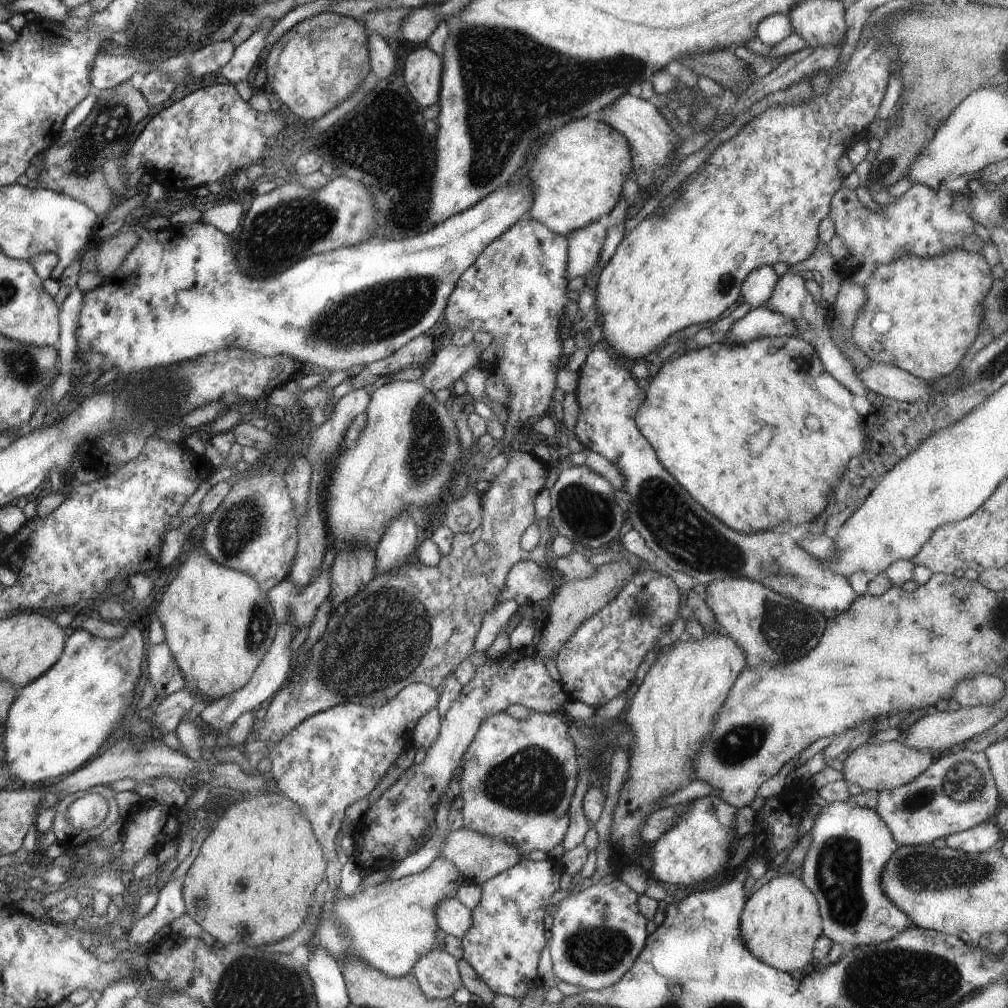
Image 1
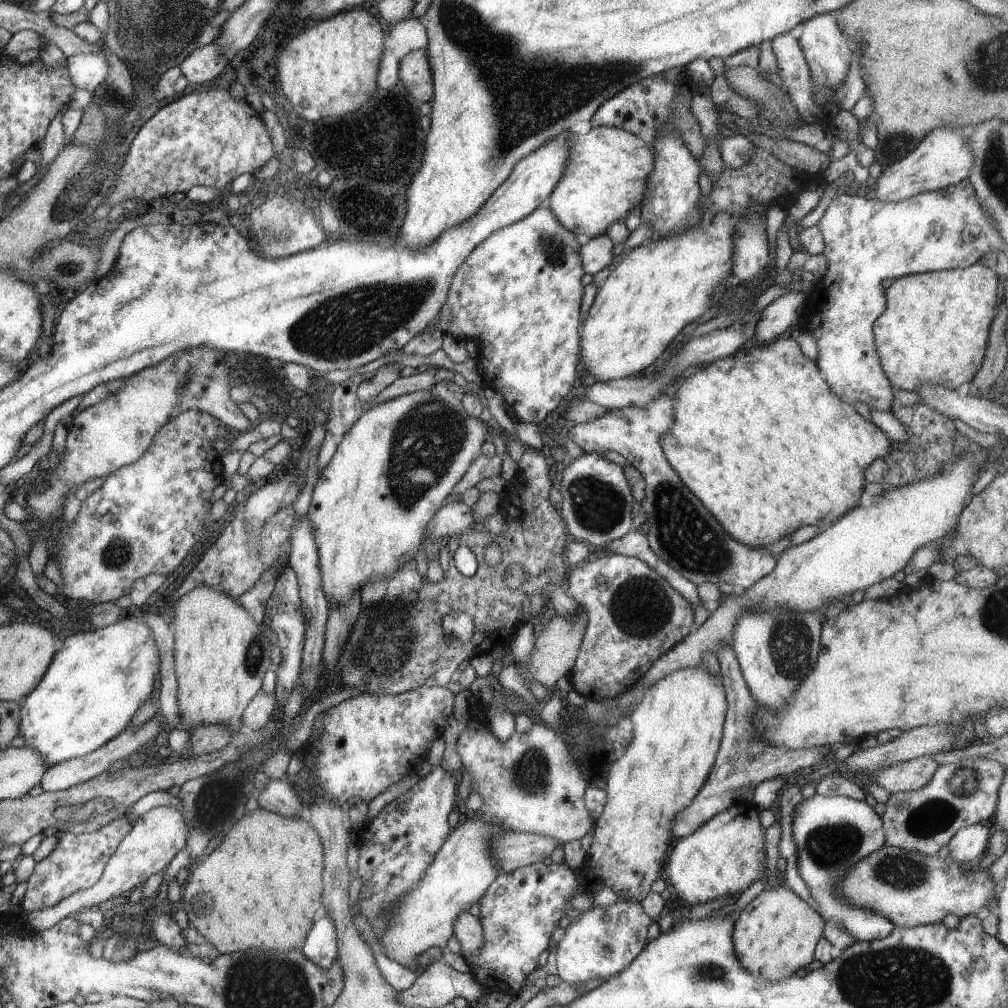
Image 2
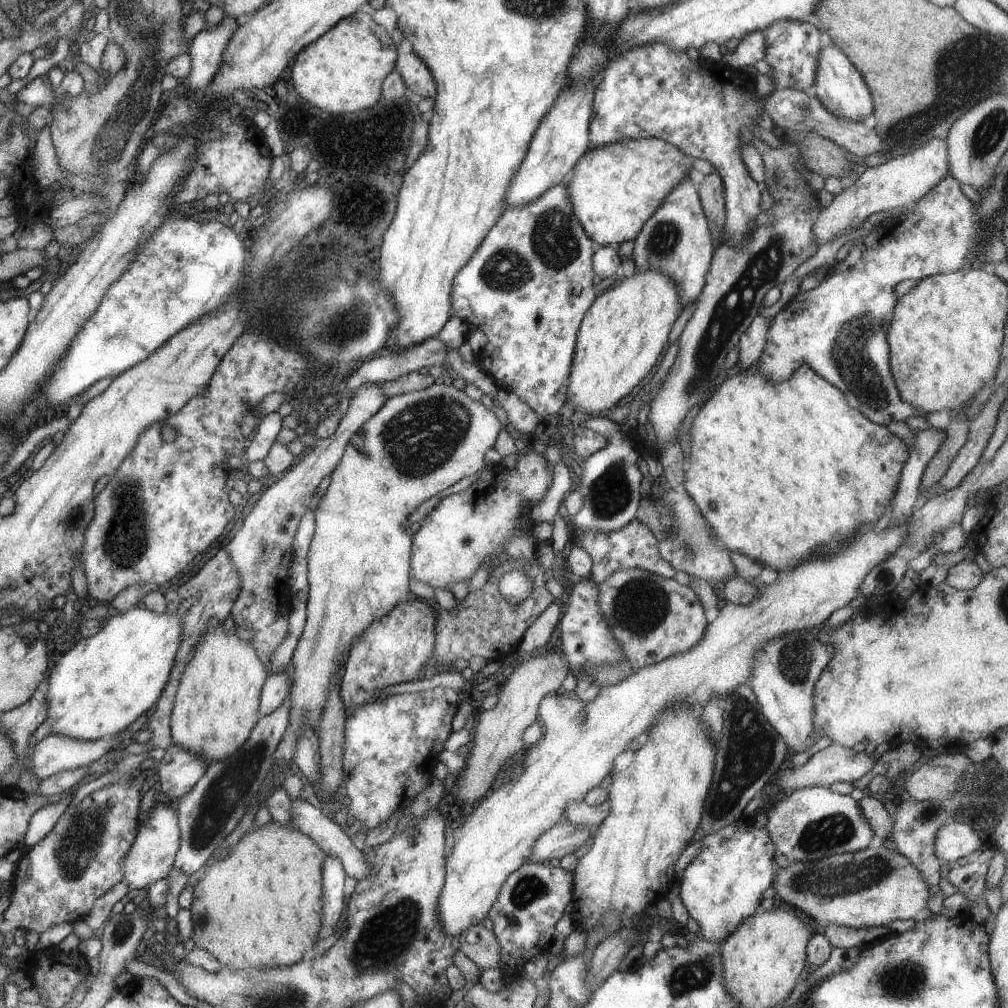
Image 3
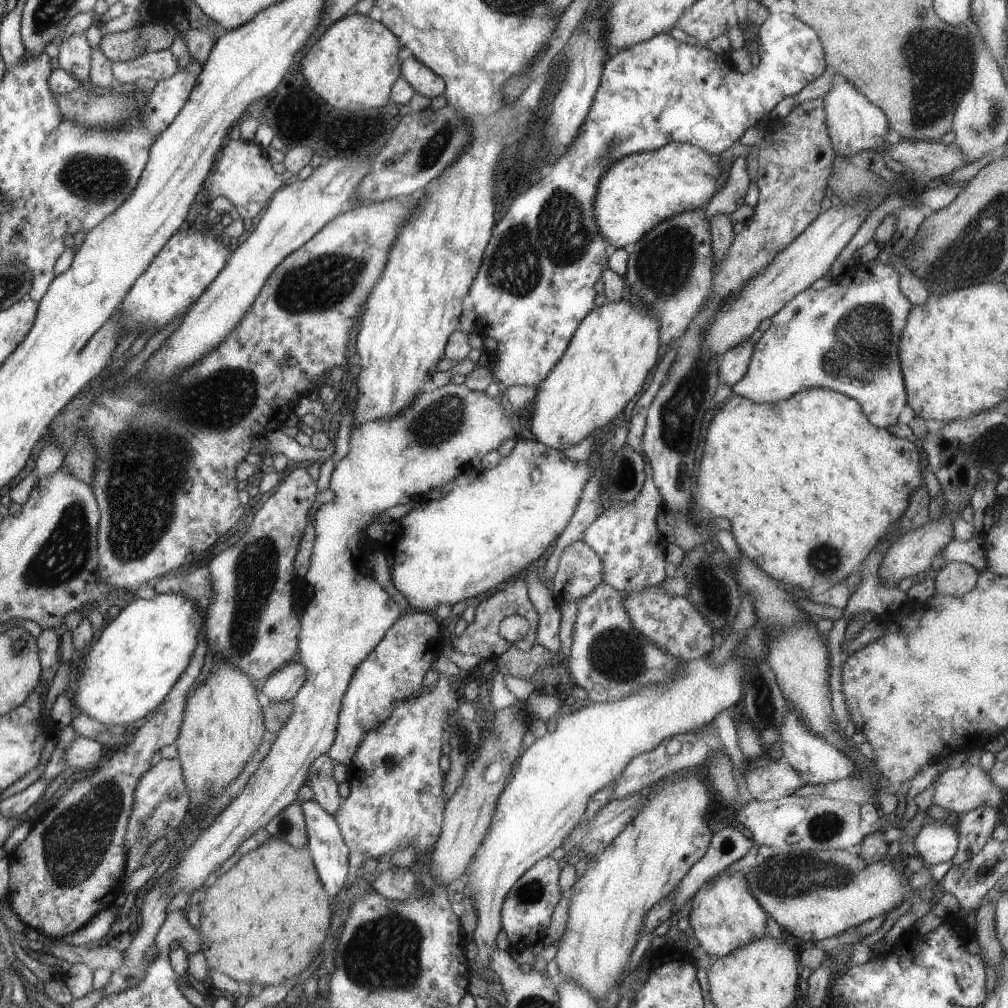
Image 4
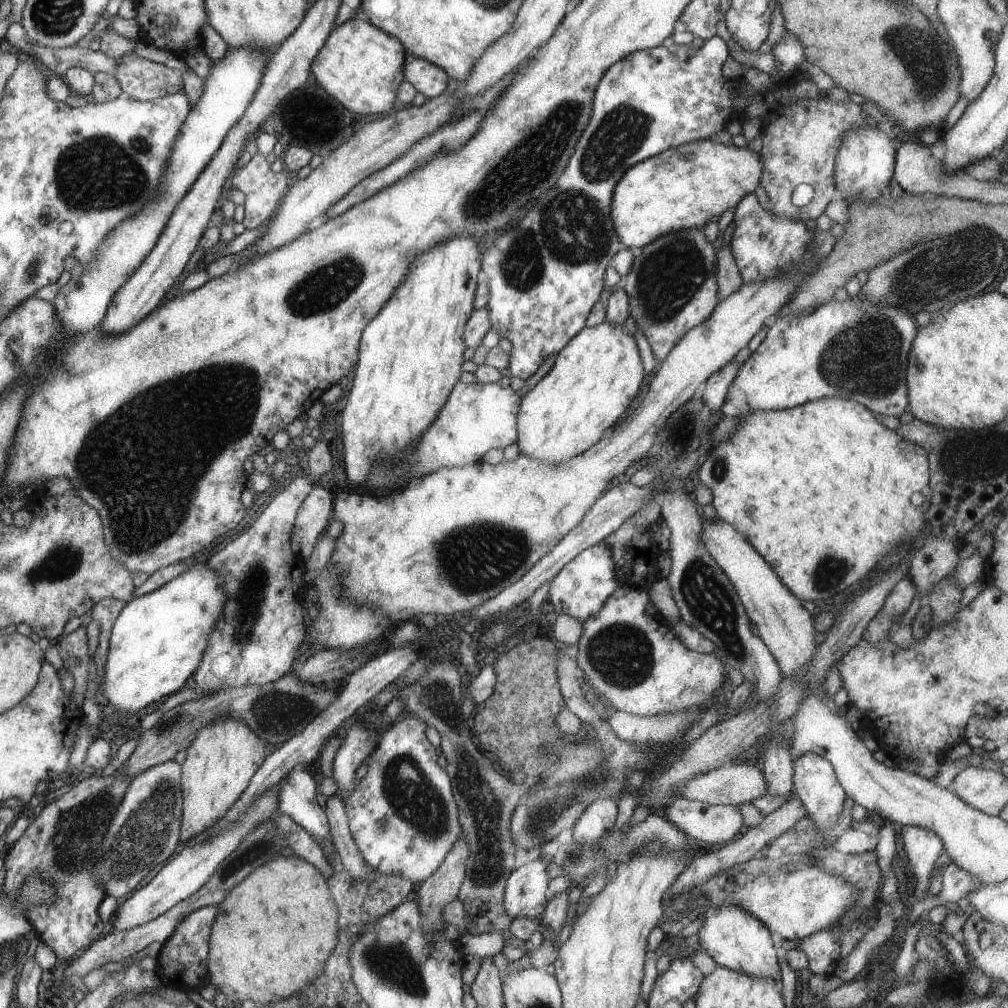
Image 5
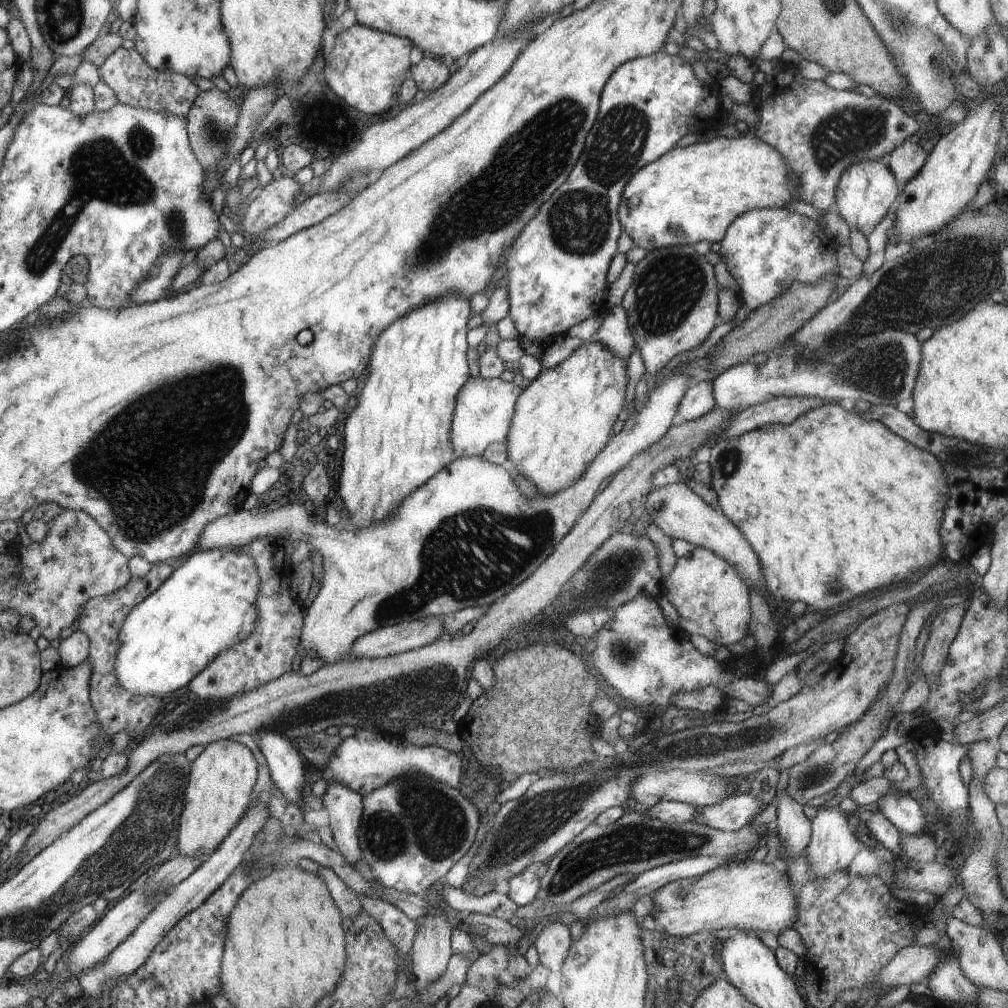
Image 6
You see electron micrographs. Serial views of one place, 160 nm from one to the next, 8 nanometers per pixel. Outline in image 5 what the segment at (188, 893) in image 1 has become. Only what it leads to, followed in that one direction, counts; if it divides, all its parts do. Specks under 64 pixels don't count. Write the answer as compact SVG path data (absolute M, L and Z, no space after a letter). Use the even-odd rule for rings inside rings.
M280 854L260 865L227 893L218 905L209 952L208 983L214 984L221 1001L232 1005L253 1000L259 1005L274 1005L279 1000L302 993L323 974L341 936L339 909L329 886L327 878L312 863L298 856L289 858Z

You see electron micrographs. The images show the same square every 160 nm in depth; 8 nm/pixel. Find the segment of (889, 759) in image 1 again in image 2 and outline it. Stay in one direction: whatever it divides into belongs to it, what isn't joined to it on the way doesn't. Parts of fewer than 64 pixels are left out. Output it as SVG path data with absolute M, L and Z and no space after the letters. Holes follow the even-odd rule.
M930 756L918 757L891 767L884 767L874 775L878 779L877 784L889 790L890 793L919 791L932 780L938 767L938 763Z

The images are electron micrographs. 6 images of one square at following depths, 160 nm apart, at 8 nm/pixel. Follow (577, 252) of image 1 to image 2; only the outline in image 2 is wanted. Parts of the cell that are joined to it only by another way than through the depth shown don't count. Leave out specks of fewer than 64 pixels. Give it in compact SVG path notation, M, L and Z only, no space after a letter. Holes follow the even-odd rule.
M608 235L582 240L579 253L585 272L595 275L612 266L611 262L615 257L612 248L614 248L614 245Z

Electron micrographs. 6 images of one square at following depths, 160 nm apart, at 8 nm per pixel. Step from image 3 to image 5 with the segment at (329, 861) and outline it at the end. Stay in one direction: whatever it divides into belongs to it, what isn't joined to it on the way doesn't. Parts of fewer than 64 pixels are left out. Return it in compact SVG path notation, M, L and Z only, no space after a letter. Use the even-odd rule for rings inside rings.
M302 767L294 768L281 780L277 790L278 810L282 815L292 817L318 841L331 841L327 814L316 801L318 792L318 786L308 771Z

